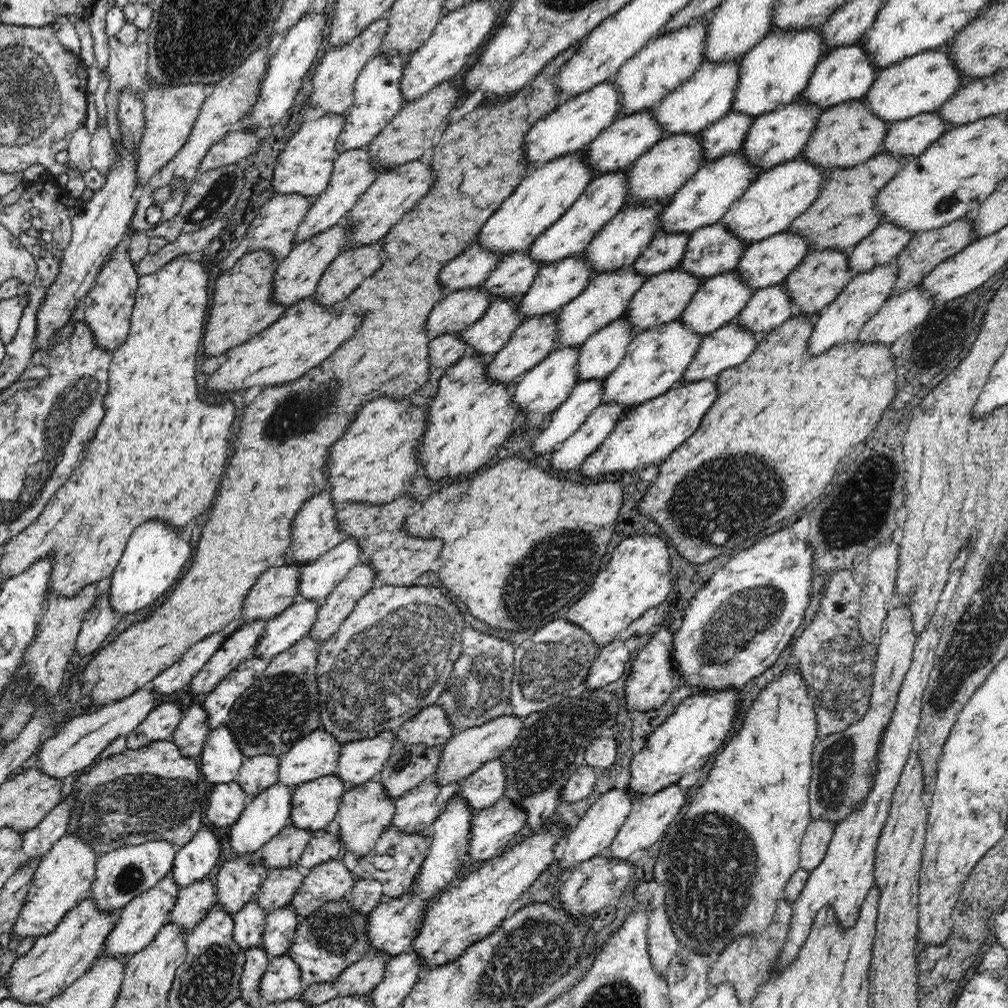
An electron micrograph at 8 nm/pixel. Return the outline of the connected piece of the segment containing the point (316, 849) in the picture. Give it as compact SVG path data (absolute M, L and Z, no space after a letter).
M325 830L315 831L298 864L306 868L314 867L329 860L342 858L343 852L344 844L340 834Z

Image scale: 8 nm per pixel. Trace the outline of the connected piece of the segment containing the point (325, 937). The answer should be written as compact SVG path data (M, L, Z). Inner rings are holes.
M344 896L334 902L325 902L316 912L300 917L287 953L300 965L304 986L336 982L346 968L370 952L371 946L367 940L367 916L354 907L348 896Z

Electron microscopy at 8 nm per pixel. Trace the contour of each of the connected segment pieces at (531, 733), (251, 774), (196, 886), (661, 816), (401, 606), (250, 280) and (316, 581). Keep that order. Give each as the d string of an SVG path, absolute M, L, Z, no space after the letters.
M588 690L578 698L564 698L559 702L546 706L546 708L528 713L522 722L520 736L512 742L502 756L506 778L506 798L520 805L528 813L528 829L526 833L541 830L549 816L560 806L563 801L562 788L570 780L570 776L577 768L586 765L586 748L593 740L610 733L610 730L618 722L620 714L620 698L614 692L606 690Z
M257 754L246 757L236 781L242 785L250 799L278 781L279 766L280 757L276 755Z
M210 878L181 887L177 904L170 913L170 922L182 925L190 933L218 902L216 883Z
M678 781L669 784L666 788L661 788L659 791L642 795L640 802L634 804L630 816L606 852L613 858L628 859L636 850L648 848L654 842L661 841L666 830L674 822L674 818L680 813L683 804L686 804L686 789L682 788Z
M416 584L376 585L358 600L338 630L322 643L317 662L322 727L342 744L367 739L386 730L398 730L425 706L436 703L444 692L454 662L462 652L464 628L466 612L448 600L442 588Z
M258 249L245 254L232 269L224 270L216 281L210 318L204 326L202 341L210 358L232 349L281 318L289 307L274 299L274 272L278 262L272 249Z
M346 536L340 544L337 544L332 550L322 553L318 560L306 564L302 568L300 576L300 595L299 599L316 599L316 603L322 606L326 602L328 595L346 578L349 570L352 570L362 560L362 545L360 539Z

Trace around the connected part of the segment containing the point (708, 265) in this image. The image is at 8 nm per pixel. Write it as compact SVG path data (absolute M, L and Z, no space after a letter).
M720 221L690 234L679 266L706 280L736 269L749 245Z

